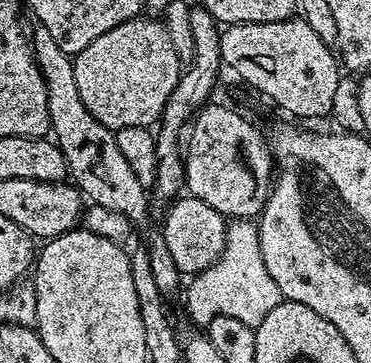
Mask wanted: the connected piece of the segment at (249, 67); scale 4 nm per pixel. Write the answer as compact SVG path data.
M303 18L224 26L220 47L223 65L229 66L246 85L277 102L286 113L296 118L324 118L331 112L340 90L342 66L333 47L322 44Z

